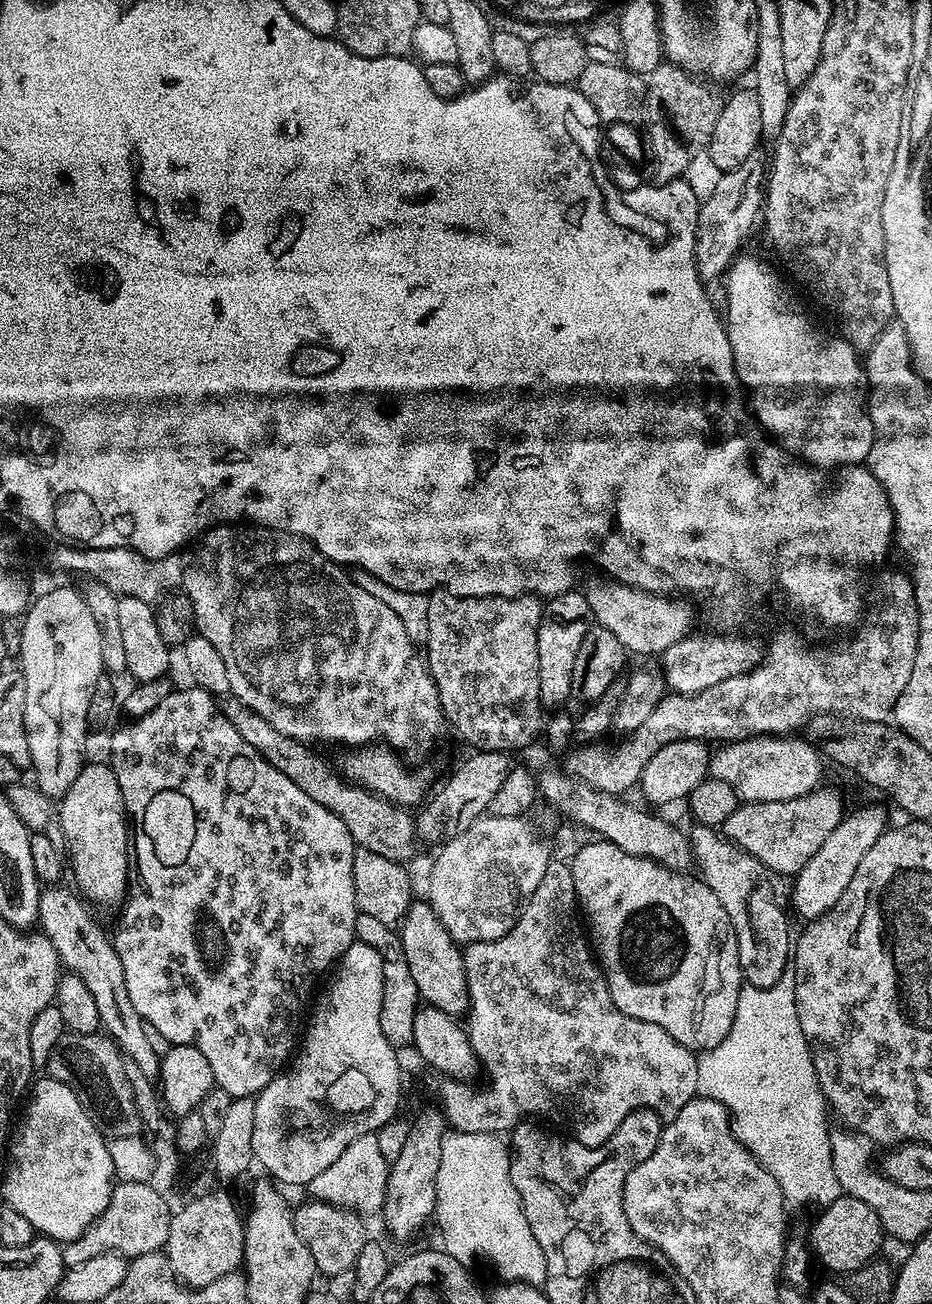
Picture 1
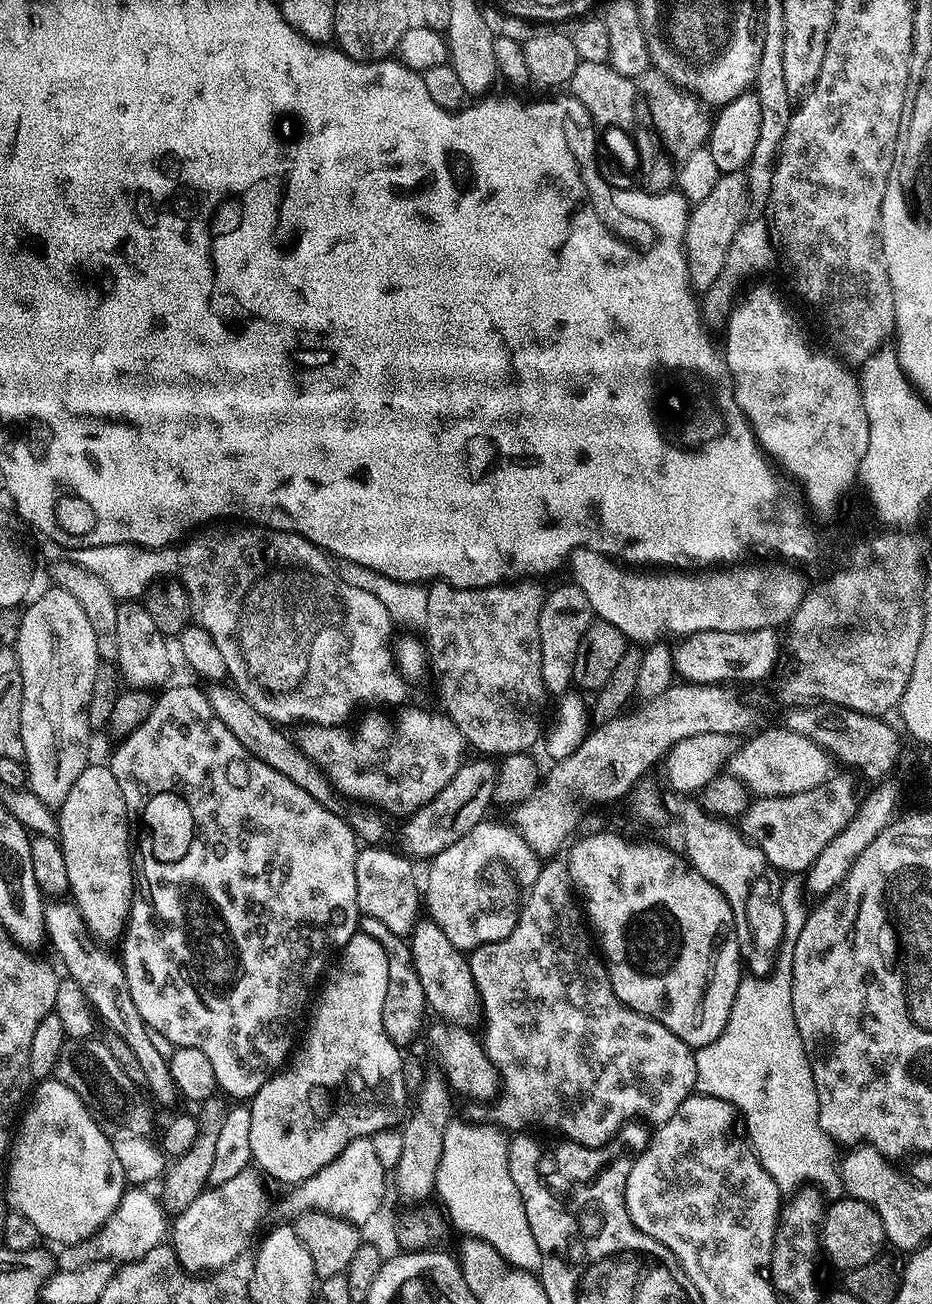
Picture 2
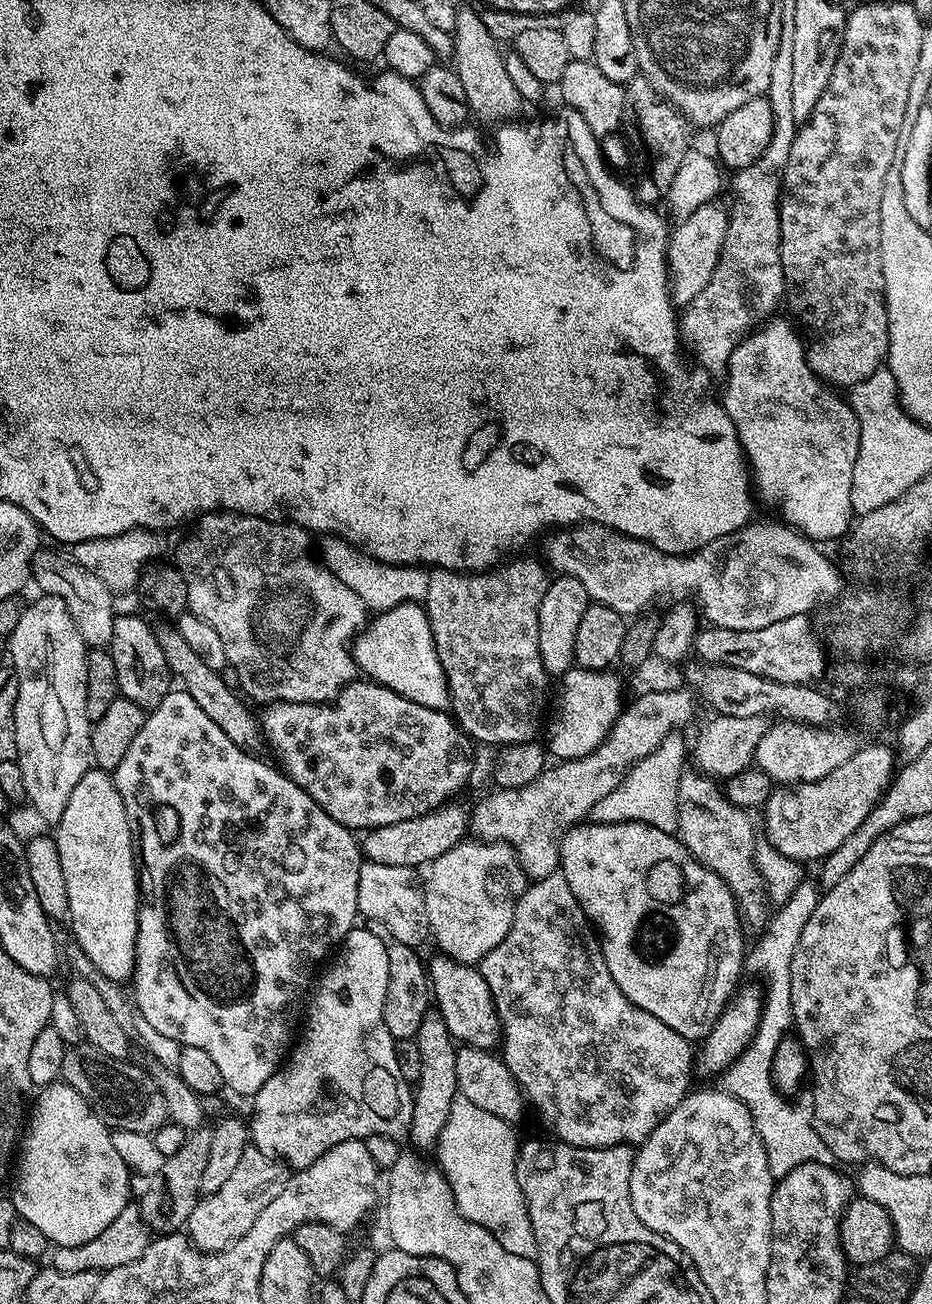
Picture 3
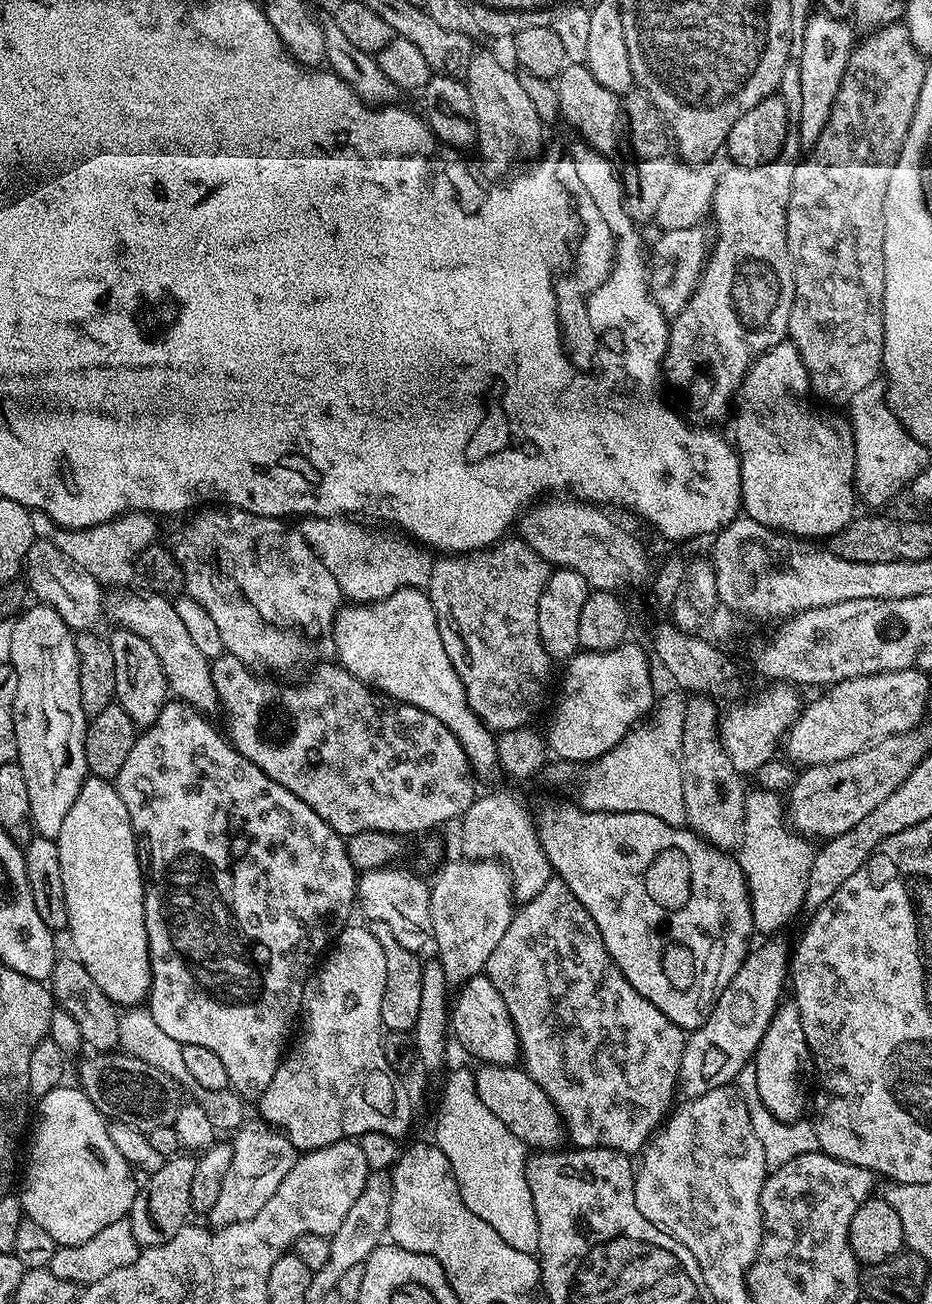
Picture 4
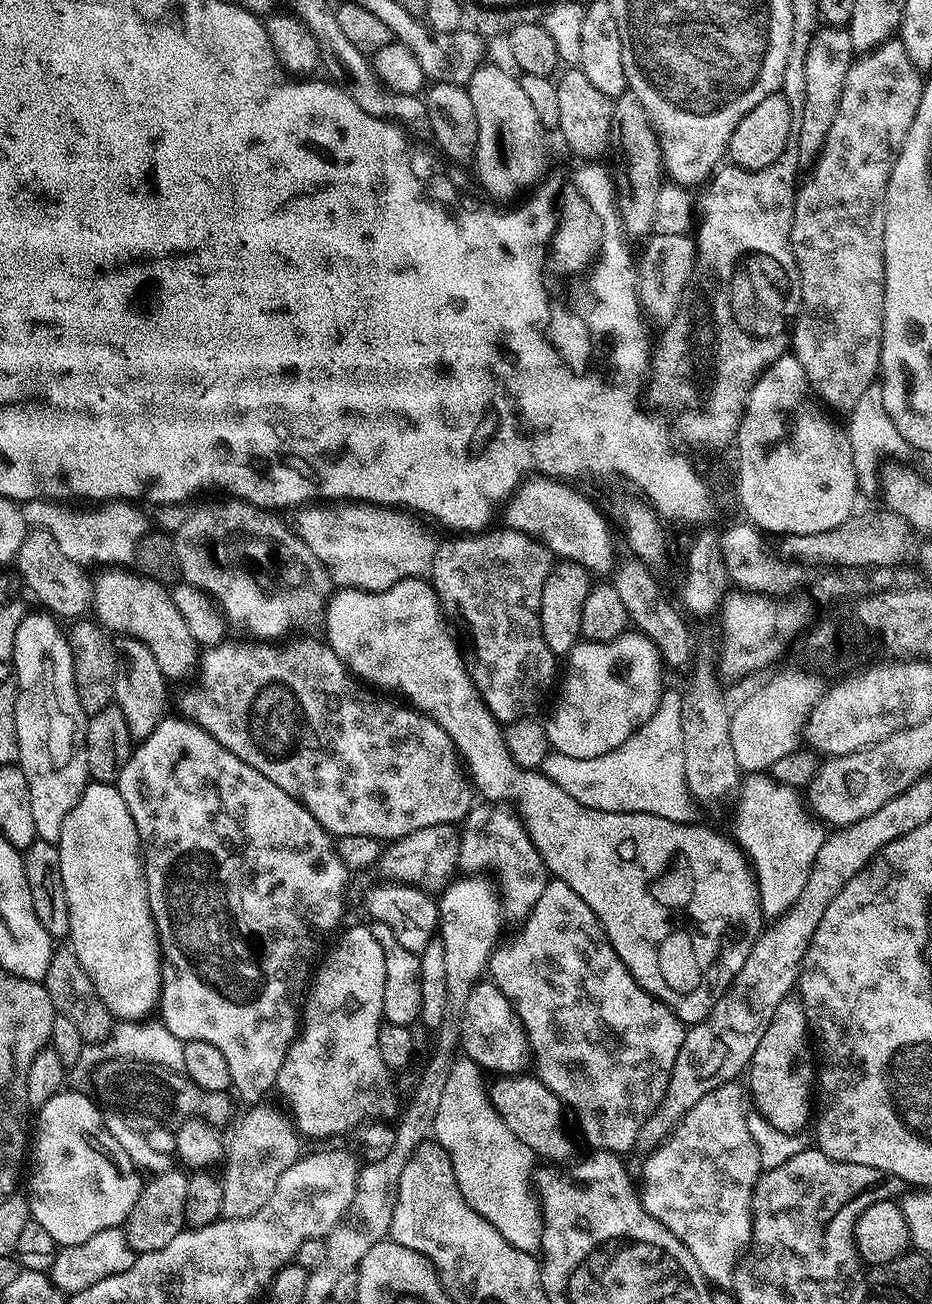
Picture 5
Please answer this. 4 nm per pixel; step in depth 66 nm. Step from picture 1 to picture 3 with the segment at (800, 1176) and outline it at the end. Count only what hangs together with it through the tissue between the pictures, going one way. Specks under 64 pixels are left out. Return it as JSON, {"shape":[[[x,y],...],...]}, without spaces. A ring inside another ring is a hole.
{"shape":[[[808,878],[801,879],[798,890],[794,890],[794,894],[790,894],[790,898],[786,898],[786,902],[779,905],[779,908],[771,913],[764,931],[759,933],[757,940],[760,941],[753,948],[751,945],[750,951],[747,953],[747,963],[749,965],[757,964],[764,971],[764,984],[762,983],[764,1009],[760,1015],[760,1025],[751,1042],[744,1047],[743,1054],[722,1073],[723,1091],[728,1092],[734,1098],[738,1098],[750,1110],[754,1126],[764,1143],[766,1158],[770,1162],[770,1170],[773,1177],[776,1178],[790,1174],[790,1170],[794,1170],[794,1166],[832,1164],[834,1160],[826,1142],[822,1142],[822,1138],[818,1138],[818,1130],[812,1121],[811,1095],[801,1095],[796,1098],[801,1098],[801,1100],[796,1100],[791,1104],[788,1101],[791,1099],[785,1093],[780,1092],[772,1080],[772,1059],[778,1050],[778,1046],[789,1035],[790,1029],[793,1027],[792,1003],[790,1002],[790,962],[794,958],[794,950],[798,950],[798,938],[802,938],[802,929],[806,927],[806,922],[810,922],[810,914],[814,914],[814,906],[818,906],[822,895],[821,889],[813,881],[812,884],[808,881]]]}

